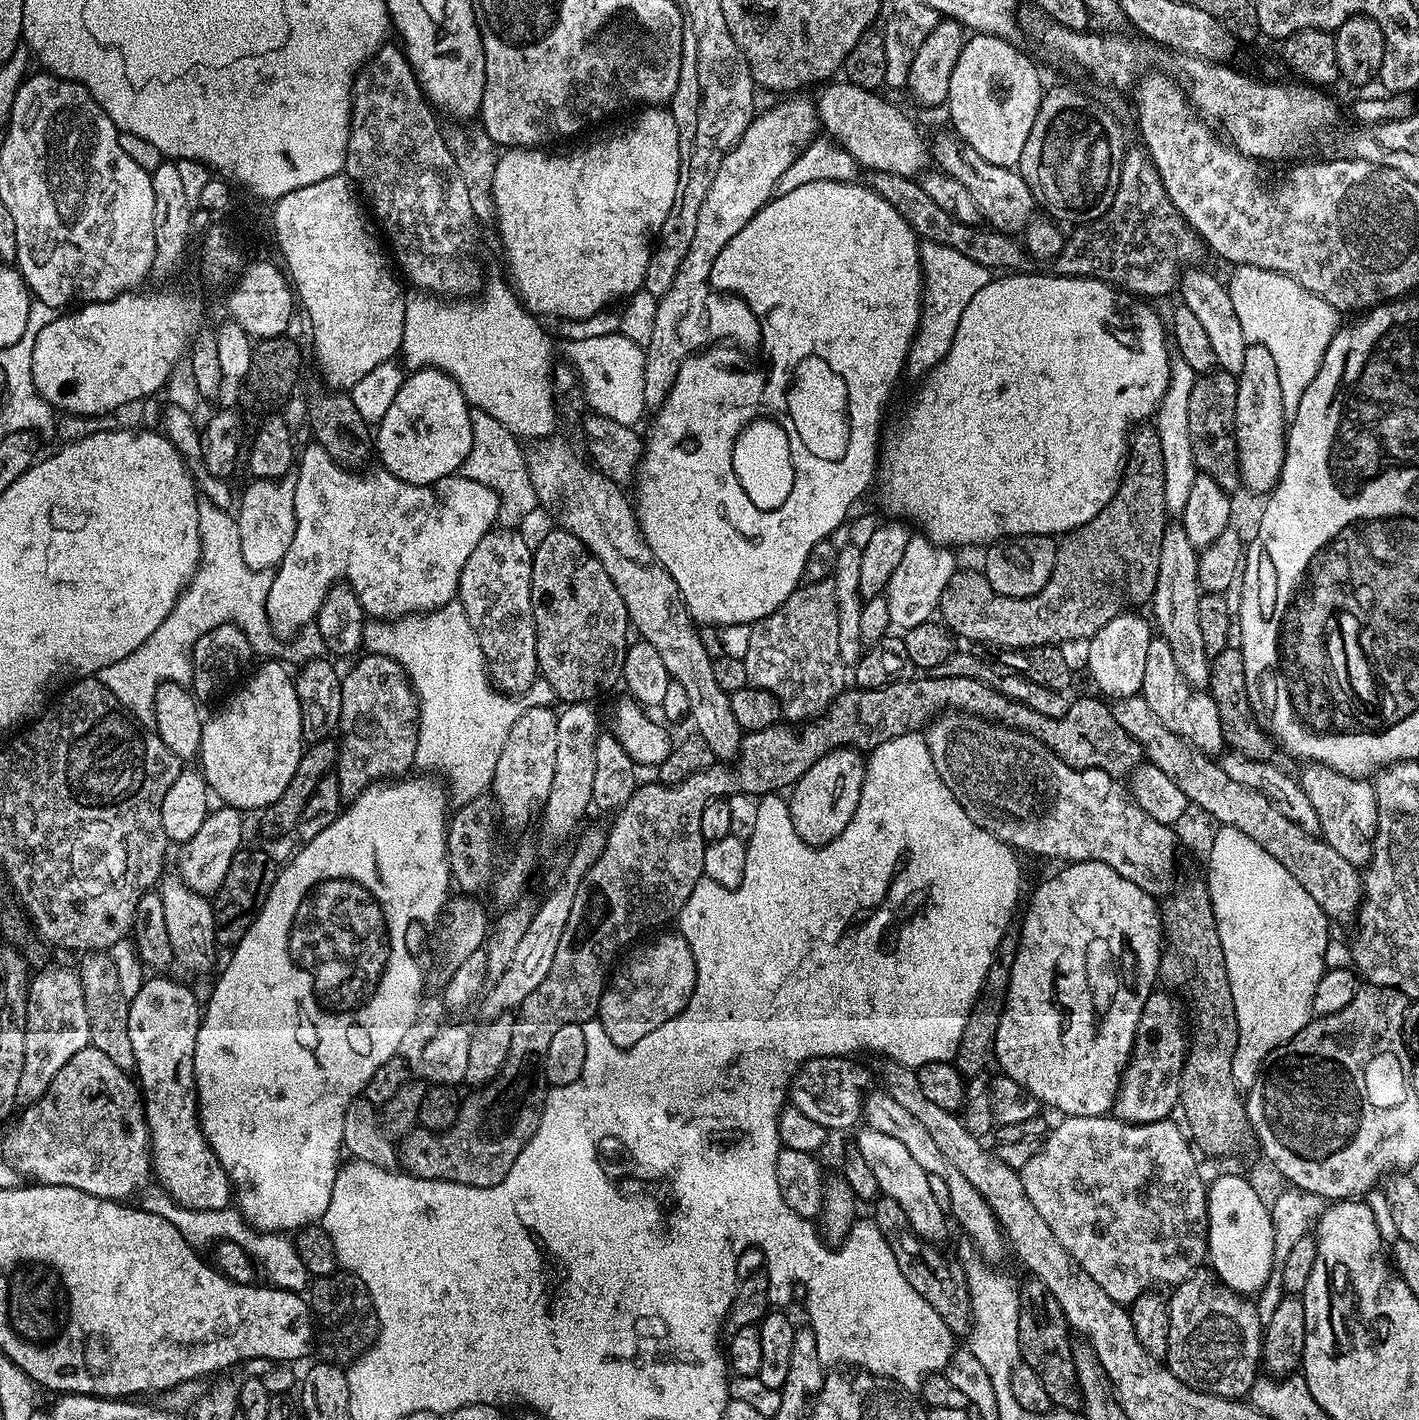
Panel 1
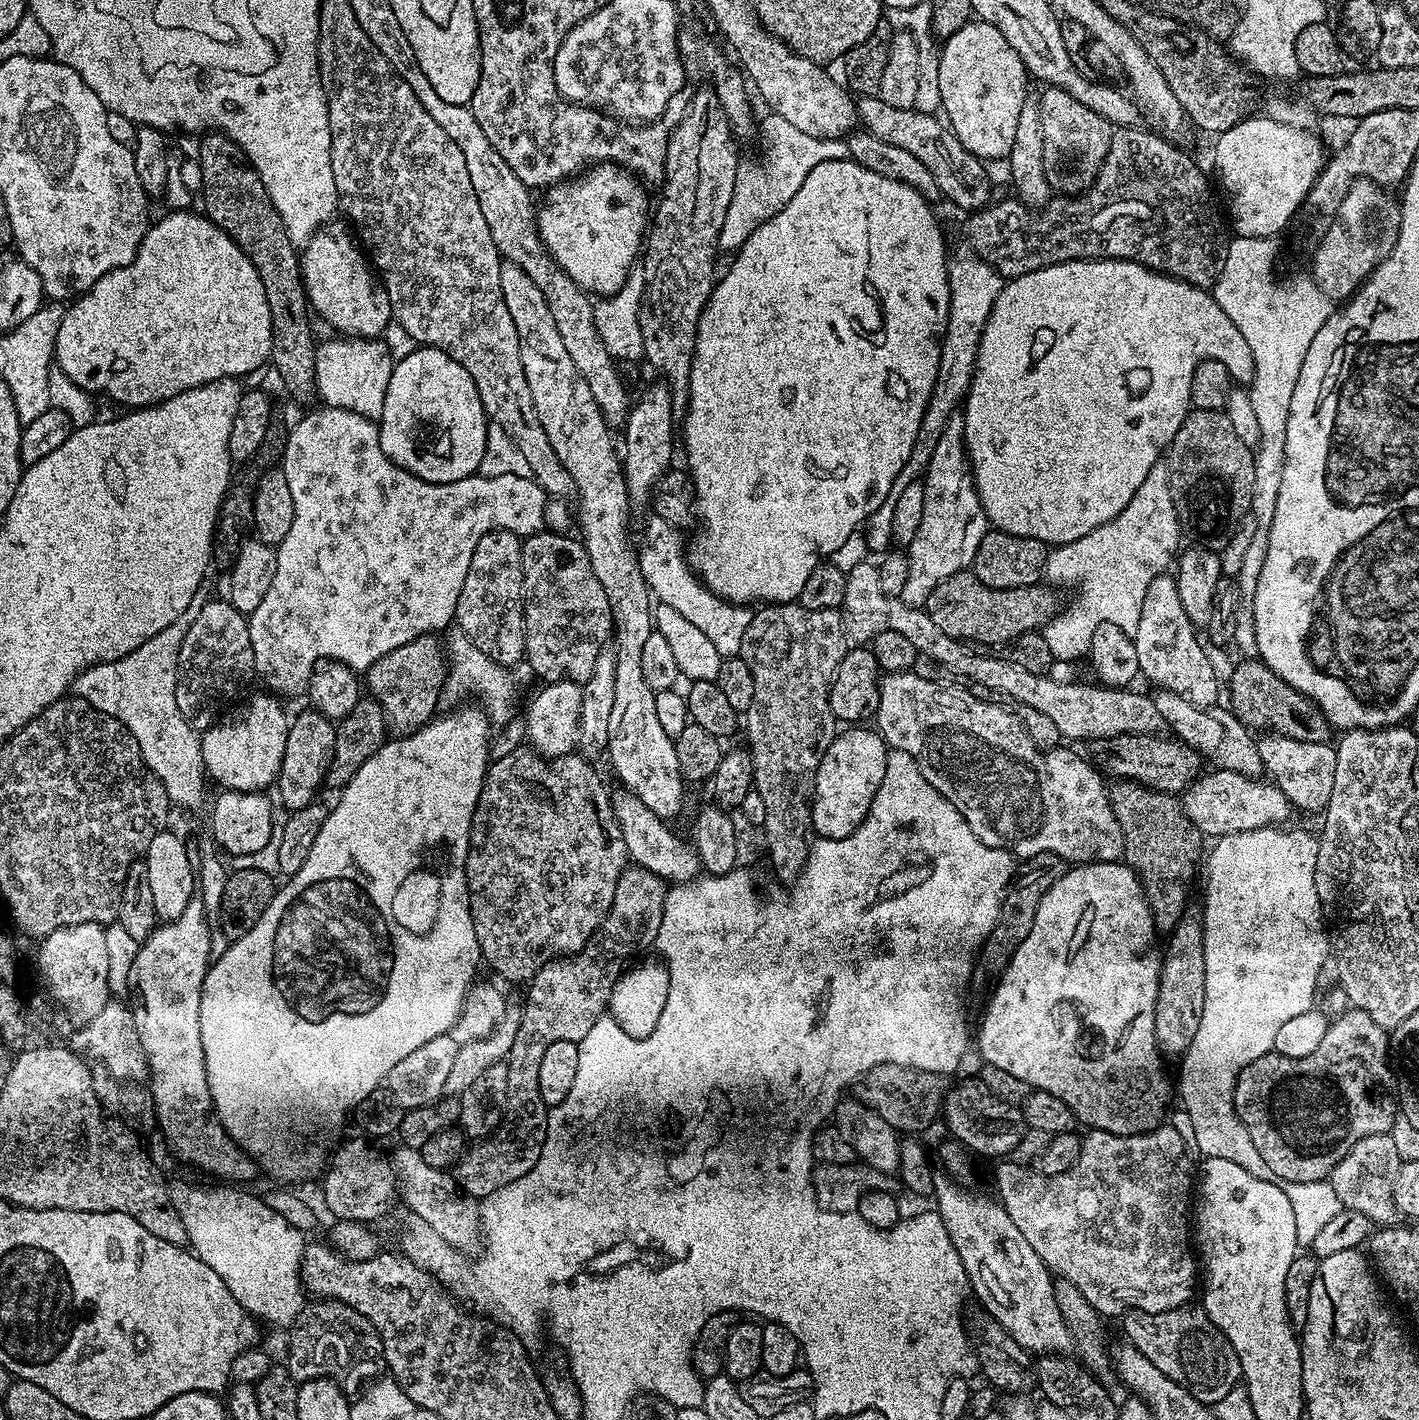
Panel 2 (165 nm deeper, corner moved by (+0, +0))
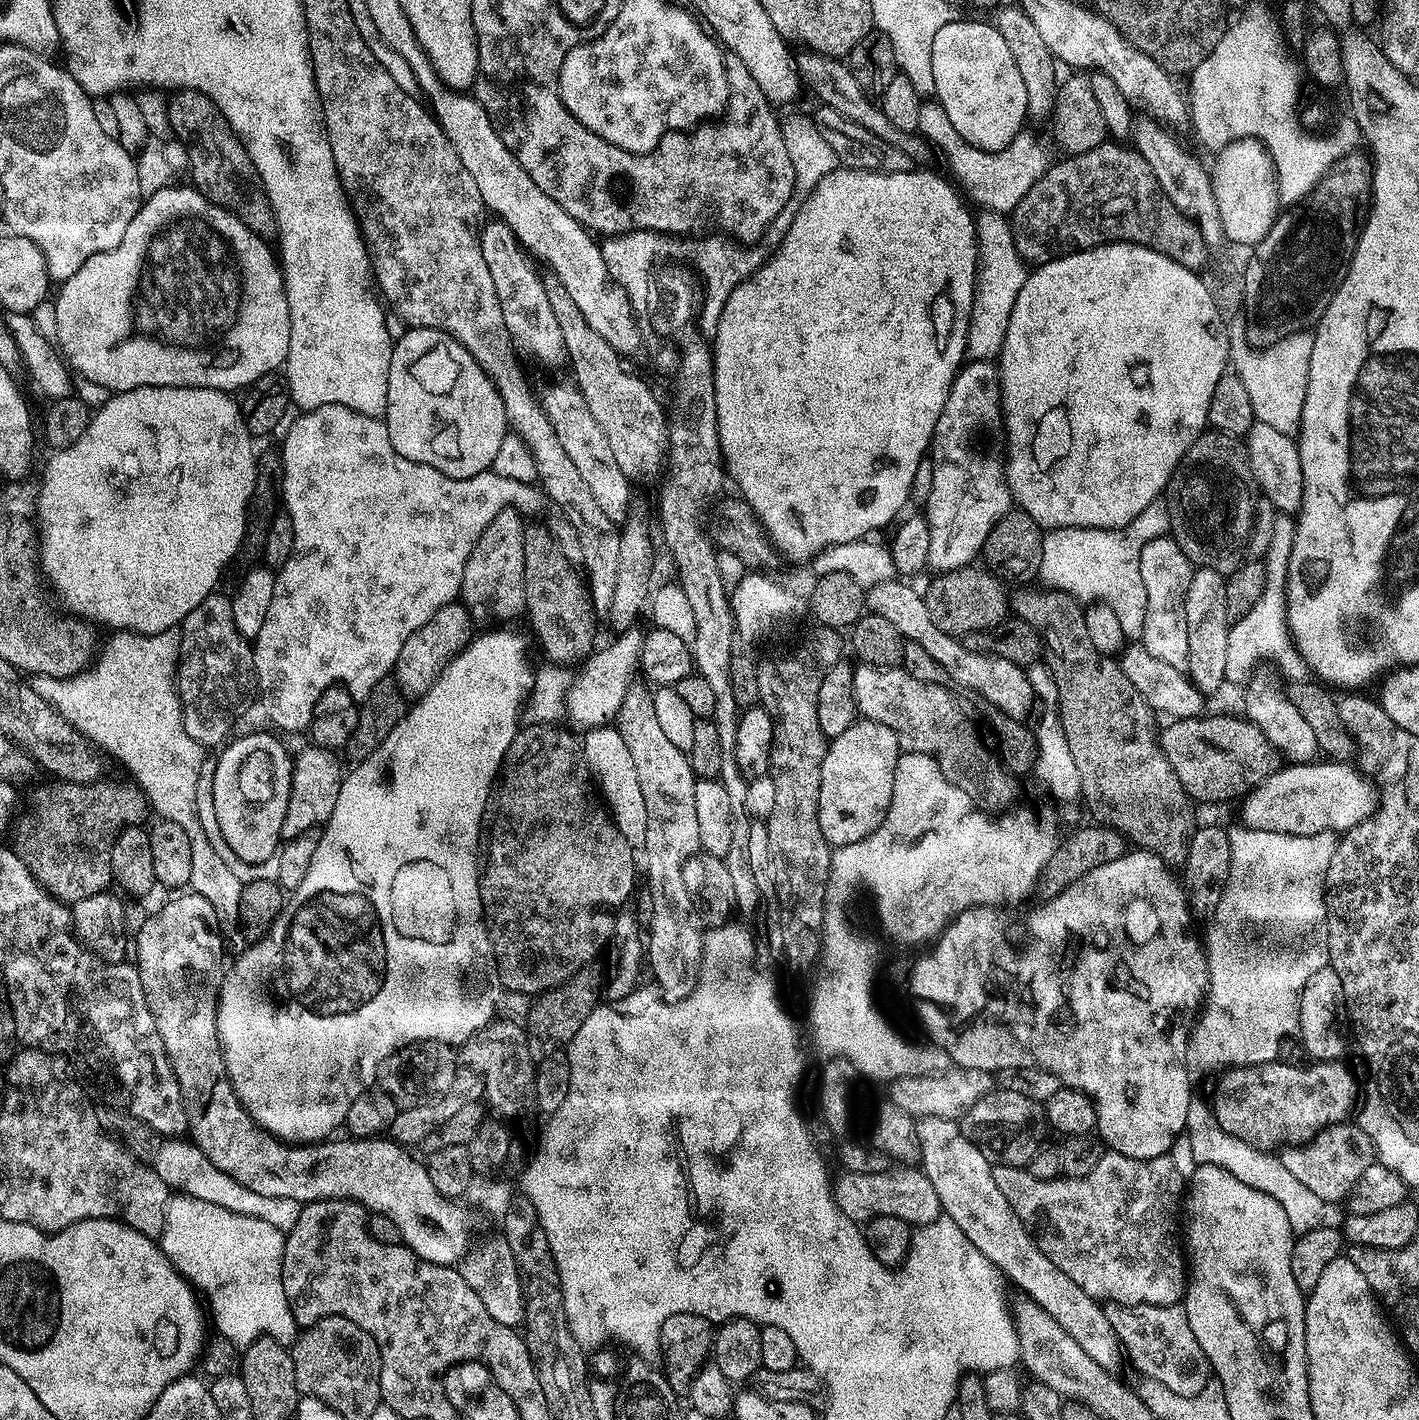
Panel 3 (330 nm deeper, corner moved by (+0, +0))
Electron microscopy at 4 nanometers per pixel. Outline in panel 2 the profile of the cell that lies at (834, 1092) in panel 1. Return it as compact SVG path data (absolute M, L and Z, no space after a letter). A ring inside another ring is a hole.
M879 1064L861 1076L854 1085L855 1099L861 1100L870 1110L882 1114L886 1122L900 1134L920 1134L923 1128L937 1123L944 1106L945 1077L939 1072L918 1070L897 1064Z

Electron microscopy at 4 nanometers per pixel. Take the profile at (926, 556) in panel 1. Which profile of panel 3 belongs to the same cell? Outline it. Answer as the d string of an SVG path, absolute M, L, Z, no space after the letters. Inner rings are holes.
M969 359L956 373L938 426L934 426L930 457L934 480L926 499L930 526L928 568L942 573L969 567L975 561L972 559L983 553L992 527L1014 508L1006 471L1000 369L993 361Z

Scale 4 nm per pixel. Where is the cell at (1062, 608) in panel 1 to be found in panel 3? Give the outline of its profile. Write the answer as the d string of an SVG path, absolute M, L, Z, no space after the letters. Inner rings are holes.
M976 567L954 568L949 572L933 575L928 589L923 589L924 605L938 630L963 638L971 632L984 632L998 626L1006 619L1005 585L983 567Z

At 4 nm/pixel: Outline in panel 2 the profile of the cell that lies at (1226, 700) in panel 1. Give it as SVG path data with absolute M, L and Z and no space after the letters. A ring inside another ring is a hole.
M1244 658L1237 663L1232 679L1227 681L1226 696L1232 699L1232 713L1249 730L1261 728L1259 731L1264 734L1283 734L1298 742L1315 744L1326 744L1333 739L1333 729L1320 707L1294 690L1294 686L1282 682L1282 678L1278 678L1278 674L1274 674L1274 670L1270 670L1259 658Z

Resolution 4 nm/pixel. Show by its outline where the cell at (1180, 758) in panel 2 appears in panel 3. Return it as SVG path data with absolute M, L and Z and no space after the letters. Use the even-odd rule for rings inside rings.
M1243 715L1237 716L1186 716L1173 719L1168 725L1163 725L1159 733L1160 745L1166 754L1166 762L1174 766L1174 774L1178 774L1178 782L1186 790L1186 794L1192 797L1193 801L1204 804L1220 804L1223 800L1236 800L1248 795L1253 788L1266 782L1270 774L1274 774L1282 767L1282 756L1277 748L1266 738L1254 722L1245 718Z

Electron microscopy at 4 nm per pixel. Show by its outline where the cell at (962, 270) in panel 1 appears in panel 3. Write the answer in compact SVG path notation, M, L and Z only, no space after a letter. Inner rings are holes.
M981 211L976 216L976 240L978 243L978 279L976 281L976 297L972 300L970 326L966 334L967 355L973 360L995 361L1002 350L1002 342L1006 342L1006 329L1010 327L1010 313L1014 311L1014 301L1018 299L1018 293L1022 291L1030 268L1014 246L1012 222L1005 213Z

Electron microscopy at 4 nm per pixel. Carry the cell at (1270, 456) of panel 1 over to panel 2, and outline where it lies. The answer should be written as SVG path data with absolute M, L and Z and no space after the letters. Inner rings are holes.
M1075 260L1011 277L998 294L994 310L990 310L990 318L986 318L986 326L978 342L972 385L962 401L964 445L968 459L972 461L972 477L976 479L976 490L980 493L989 525L1001 532L1041 540L1045 546L1055 546L1074 542L1090 534L1090 530L1098 530L1098 526L1118 518L1118 514L1130 506L1130 498L1134 498L1146 474L1150 474L1155 464L1161 463L1174 434L1178 434L1182 422L1193 411L1190 382L1194 382L1194 370L1205 359L1222 362L1222 366L1230 370L1233 381L1241 385L1250 385L1255 376L1249 343L1227 317L1221 315L1211 291L1196 288L1185 280L1163 276L1161 272L1152 272L1146 266L1129 260Z

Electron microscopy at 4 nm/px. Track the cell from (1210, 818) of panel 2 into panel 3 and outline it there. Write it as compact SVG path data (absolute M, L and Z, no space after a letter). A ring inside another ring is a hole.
M1292 762L1270 774L1266 782L1262 782L1243 797L1243 823L1249 828L1309 836L1318 832L1343 834L1370 819L1375 814L1378 803L1375 783L1351 763L1320 763Z

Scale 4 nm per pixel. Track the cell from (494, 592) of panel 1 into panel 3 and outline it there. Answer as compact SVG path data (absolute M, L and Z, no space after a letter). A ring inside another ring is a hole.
M503 508L498 510L498 514L494 514L490 526L486 526L486 530L482 530L482 538L478 538L478 542L474 542L474 550L470 550L470 558L466 562L466 570L462 574L462 586L460 587L459 599L468 608L468 613L472 615L473 621L480 620L500 620L496 622L504 622L507 616L516 616L525 611L524 603L526 602L526 586L524 585L524 530L526 527L525 517L520 515L520 511L516 508Z

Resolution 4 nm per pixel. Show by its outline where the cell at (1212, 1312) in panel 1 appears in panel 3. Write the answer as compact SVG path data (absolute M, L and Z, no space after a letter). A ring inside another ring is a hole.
M1111 1302L1103 1305L1104 1314L1116 1339L1120 1341L1123 1355L1137 1368L1141 1377L1162 1382L1174 1394L1183 1396L1196 1396L1203 1392L1204 1387L1210 1383L1210 1369L1206 1354L1202 1354L1202 1346L1198 1346L1198 1338L1194 1338L1194 1330L1190 1330L1190 1322L1186 1318L1180 1304L1114 1304Z

